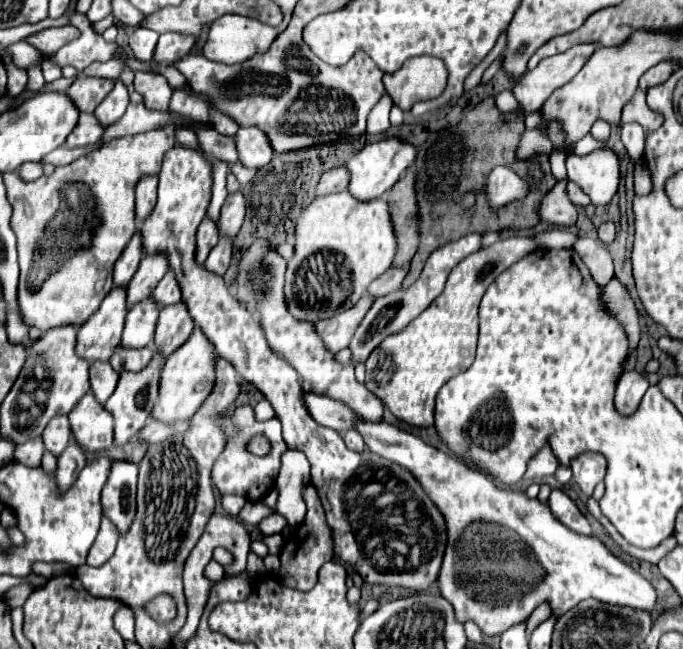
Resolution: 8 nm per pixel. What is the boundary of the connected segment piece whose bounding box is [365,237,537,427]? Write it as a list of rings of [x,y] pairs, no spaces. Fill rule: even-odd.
[[[507,237],[495,245],[471,253],[449,273],[443,293],[401,333],[387,337],[367,359],[365,387],[407,425],[431,427],[437,391],[455,375],[467,371],[477,347],[477,307],[485,289],[497,275],[535,251],[533,237]]]

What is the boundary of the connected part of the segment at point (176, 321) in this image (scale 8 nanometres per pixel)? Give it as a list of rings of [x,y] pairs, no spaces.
[[[185,303],[169,305],[159,311],[159,321],[155,329],[155,347],[163,357],[169,357],[179,349],[193,333],[193,321],[185,309]]]

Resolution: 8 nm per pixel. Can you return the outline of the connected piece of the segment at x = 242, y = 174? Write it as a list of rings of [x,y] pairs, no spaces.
[[[233,163],[233,165],[229,165],[229,169],[231,169],[231,173],[237,177],[237,181],[241,185],[247,185],[255,177],[255,173],[257,173],[257,169],[247,169],[241,163]]]

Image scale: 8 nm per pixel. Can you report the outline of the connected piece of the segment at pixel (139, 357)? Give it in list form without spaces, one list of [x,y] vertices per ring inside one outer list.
[[[145,347],[145,349],[117,349],[117,353],[111,357],[111,367],[115,371],[141,371],[145,369],[145,365],[149,365],[153,357],[153,349]]]

